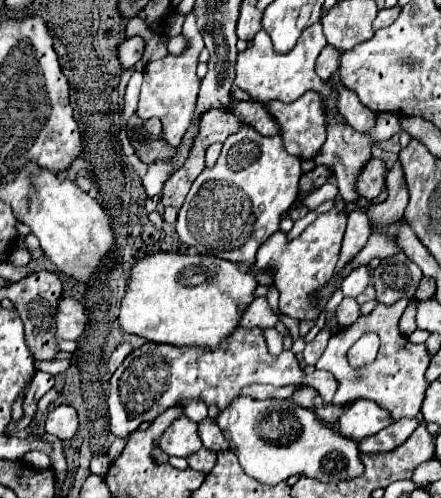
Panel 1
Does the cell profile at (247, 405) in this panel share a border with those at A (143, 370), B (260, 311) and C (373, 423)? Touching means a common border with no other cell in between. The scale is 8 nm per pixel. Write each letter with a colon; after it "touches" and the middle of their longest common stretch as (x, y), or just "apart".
A: touches (229, 403)
B: apart
C: touches (345, 436)

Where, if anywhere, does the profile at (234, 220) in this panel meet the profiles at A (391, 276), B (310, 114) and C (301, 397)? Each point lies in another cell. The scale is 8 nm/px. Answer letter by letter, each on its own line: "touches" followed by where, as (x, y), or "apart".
A: apart
B: touches (286, 150)
C: apart

